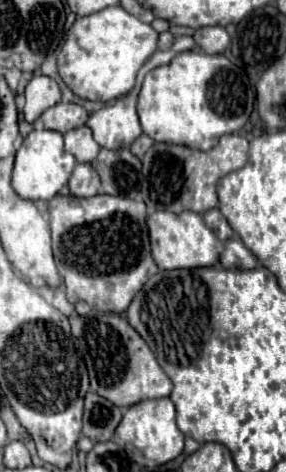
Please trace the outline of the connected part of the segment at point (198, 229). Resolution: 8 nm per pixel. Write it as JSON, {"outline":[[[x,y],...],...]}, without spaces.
{"outline":[[[155,211],[147,217],[151,253],[159,269],[183,269],[183,267],[209,267],[215,265],[223,243],[215,237],[213,231],[207,229],[203,217],[193,211],[171,213],[171,211]]]}

